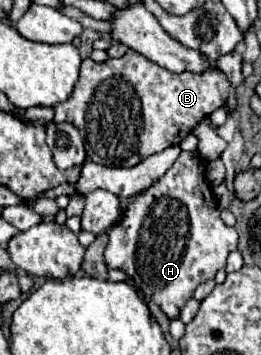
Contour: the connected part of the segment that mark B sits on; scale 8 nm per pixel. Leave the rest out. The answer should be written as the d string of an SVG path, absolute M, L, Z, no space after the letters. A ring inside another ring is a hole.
M129 49L129 55L123 55L121 59L109 59L105 63L95 63L91 59L85 59L81 63L81 75L77 83L77 91L73 91L73 99L67 99L65 103L59 103L55 107L55 123L73 123L87 149L87 157L93 163L105 165L105 167L135 167L143 159L181 143L193 127L207 115L211 115L215 109L219 109L227 95L229 95L229 81L221 71L205 71L205 75L189 75L189 73L171 73L147 59L145 55Z

